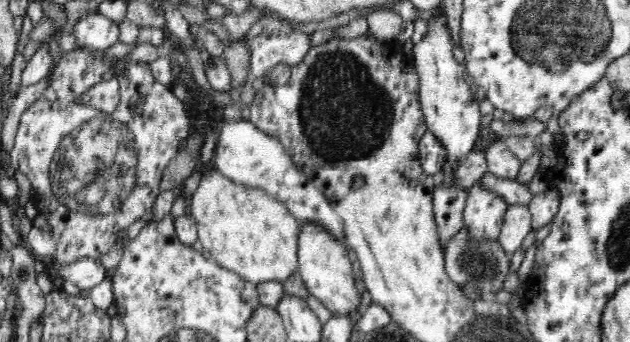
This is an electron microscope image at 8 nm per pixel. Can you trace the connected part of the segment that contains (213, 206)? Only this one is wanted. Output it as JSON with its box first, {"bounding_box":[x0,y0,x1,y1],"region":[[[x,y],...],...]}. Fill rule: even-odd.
{"bounding_box":[187,167,300,285],"region":[[[209,167],[204,171],[199,188],[188,198],[187,213],[196,219],[197,235],[204,246],[205,255],[219,266],[235,272],[240,278],[254,283],[279,282],[284,285],[290,276],[299,270],[300,226],[298,219],[286,208],[286,205],[274,197],[266,195],[261,189],[244,187],[226,179],[218,170]]]}

